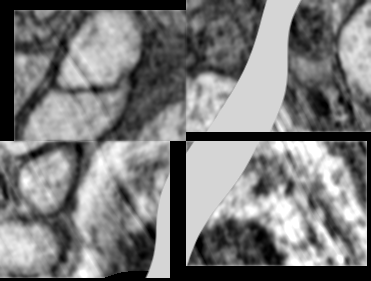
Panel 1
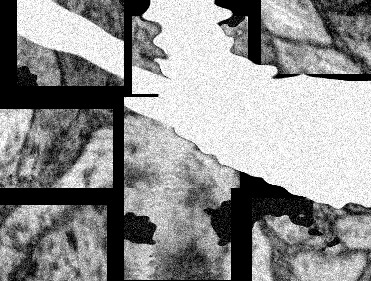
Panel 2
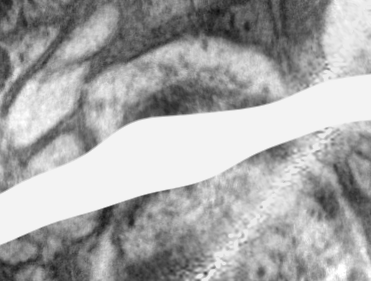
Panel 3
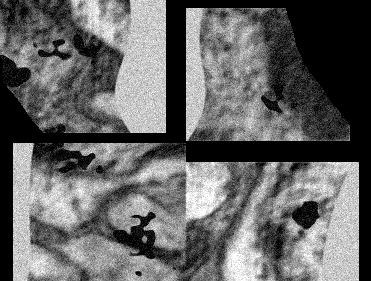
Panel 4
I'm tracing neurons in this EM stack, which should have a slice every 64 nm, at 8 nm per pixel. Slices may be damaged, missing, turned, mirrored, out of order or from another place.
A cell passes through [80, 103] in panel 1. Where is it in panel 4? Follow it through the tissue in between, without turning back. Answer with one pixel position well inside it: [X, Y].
[118, 267]

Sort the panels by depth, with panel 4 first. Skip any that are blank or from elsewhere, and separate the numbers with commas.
4, 3, 2, 1

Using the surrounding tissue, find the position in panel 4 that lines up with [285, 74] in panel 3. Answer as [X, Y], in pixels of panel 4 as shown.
[235, 235]

